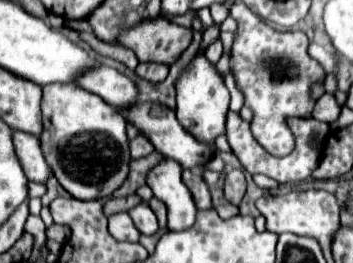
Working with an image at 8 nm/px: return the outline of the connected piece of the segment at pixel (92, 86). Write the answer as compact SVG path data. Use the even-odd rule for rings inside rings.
M96 66L90 68L86 72L80 74L80 78L76 80L76 84L80 84L80 88L100 96L106 104L124 110L130 104L136 102L138 96L138 88L134 86L134 82L130 78L126 78L124 74L120 74L114 68L108 66Z

